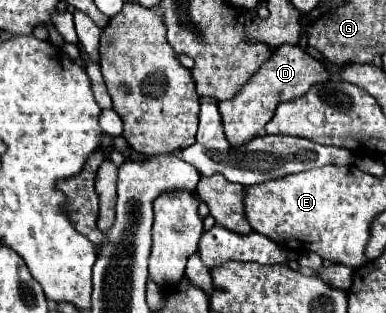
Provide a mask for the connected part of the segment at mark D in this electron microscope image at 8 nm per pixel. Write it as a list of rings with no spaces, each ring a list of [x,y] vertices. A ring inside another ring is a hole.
[[[282,45],[274,51],[274,55],[260,67],[256,75],[238,91],[236,97],[228,101],[220,101],[218,109],[224,121],[226,137],[232,145],[242,145],[244,141],[254,139],[256,135],[264,133],[264,125],[272,119],[276,107],[282,101],[292,101],[292,97],[304,95],[312,85],[322,83],[330,77],[326,67],[308,55],[300,45]]]

